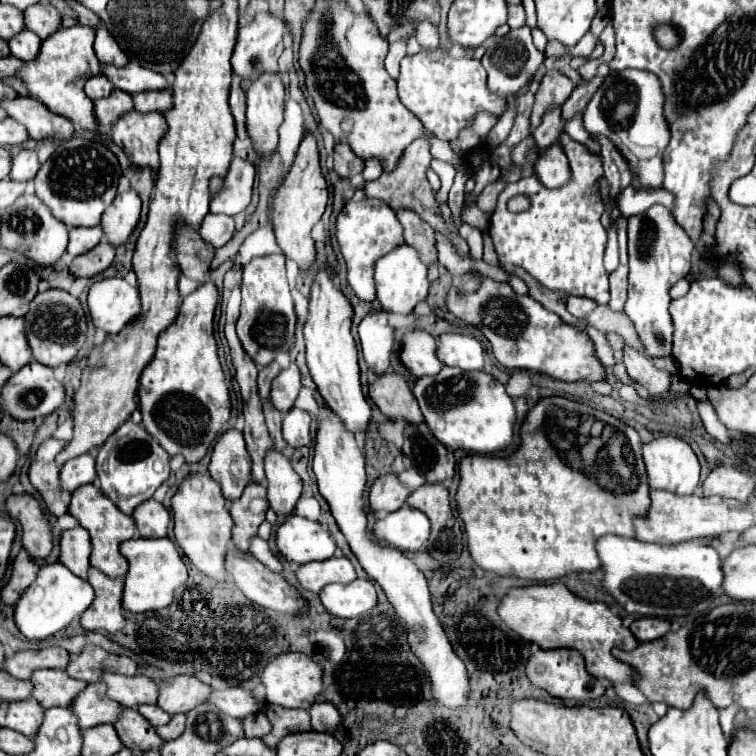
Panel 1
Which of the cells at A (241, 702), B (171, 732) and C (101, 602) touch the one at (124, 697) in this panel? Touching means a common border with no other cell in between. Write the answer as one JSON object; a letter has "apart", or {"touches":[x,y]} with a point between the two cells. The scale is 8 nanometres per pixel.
{"A":"apart","B":"apart","C":"apart"}

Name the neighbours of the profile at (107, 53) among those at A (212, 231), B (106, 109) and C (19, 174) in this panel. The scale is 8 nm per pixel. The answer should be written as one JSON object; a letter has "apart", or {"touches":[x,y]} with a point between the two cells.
{"A":"apart","B":"apart","C":"apart"}

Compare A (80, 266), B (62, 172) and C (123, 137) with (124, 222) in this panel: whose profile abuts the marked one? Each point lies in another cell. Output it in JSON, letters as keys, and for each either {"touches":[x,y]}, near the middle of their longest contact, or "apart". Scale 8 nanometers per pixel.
{"A":{"touches":[110,244]},"B":{"touches":[105,209]},"C":"apart"}

